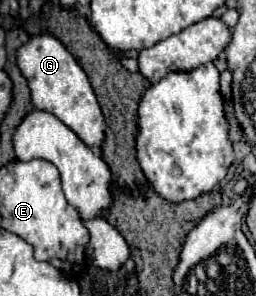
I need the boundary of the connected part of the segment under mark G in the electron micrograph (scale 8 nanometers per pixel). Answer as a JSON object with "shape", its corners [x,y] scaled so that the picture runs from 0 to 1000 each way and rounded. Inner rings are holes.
{"shape":[[[203,115],[125,122],[102,149],[70,162],[63,209],[94,264],[109,270],[133,365],[188,372],[234,399],[266,432],[281,432],[336,493],[391,493],[406,473],[406,392],[375,345],[367,304],[289,203],[289,189],[250,162],[250,149]]]}

